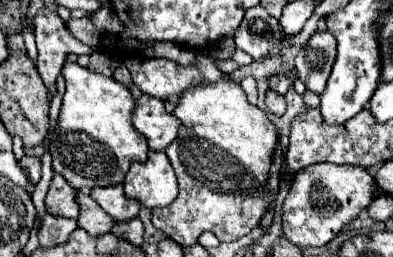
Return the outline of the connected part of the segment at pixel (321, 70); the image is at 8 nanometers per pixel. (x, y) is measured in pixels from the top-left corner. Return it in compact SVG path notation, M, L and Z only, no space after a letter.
M329 30L313 34L309 42L299 50L299 54L295 56L295 68L307 90L313 90L315 94L321 94L325 90L335 54L337 40L333 38L333 34L329 34Z

